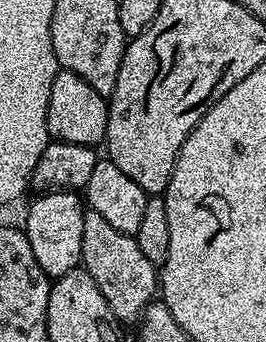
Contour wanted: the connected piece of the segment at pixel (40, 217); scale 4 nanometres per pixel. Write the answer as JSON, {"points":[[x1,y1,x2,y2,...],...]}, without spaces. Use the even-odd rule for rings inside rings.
{"points":[[73,190,41,192,38,197,25,216,23,231,27,242,31,242,31,254,35,254,35,262,39,262,46,276,56,278,81,264,83,218,87,208,82,197]]}

